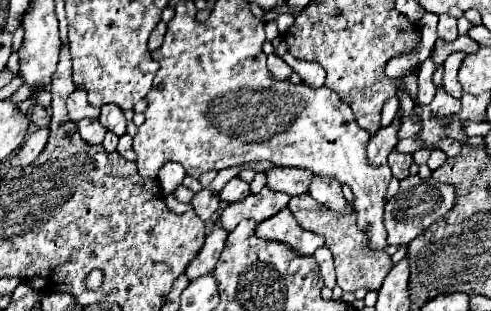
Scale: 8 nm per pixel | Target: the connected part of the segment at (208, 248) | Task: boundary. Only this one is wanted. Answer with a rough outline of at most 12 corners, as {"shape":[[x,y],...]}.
{"shape":[[214,223],[198,257],[186,267],[188,279],[214,271],[228,231]]}

